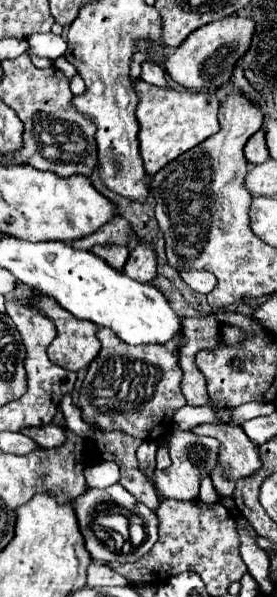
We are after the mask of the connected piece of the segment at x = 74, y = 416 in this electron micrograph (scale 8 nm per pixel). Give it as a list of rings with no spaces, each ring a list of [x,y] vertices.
[[[65,394],[65,398],[61,400],[61,412],[65,416],[65,424],[77,432],[81,438],[89,438],[89,426],[81,420],[81,410],[77,406],[73,406],[71,402],[71,394]]]

